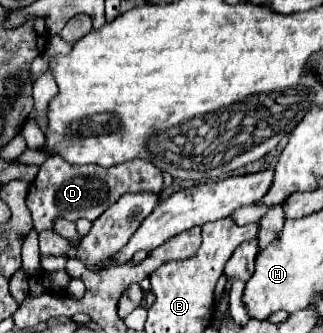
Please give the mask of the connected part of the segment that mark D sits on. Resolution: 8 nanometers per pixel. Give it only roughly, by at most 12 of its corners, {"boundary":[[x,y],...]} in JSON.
{"boundary":[[133,159],[111,169],[39,167],[27,207],[53,219],[97,219],[123,193],[159,193],[161,171]]}

